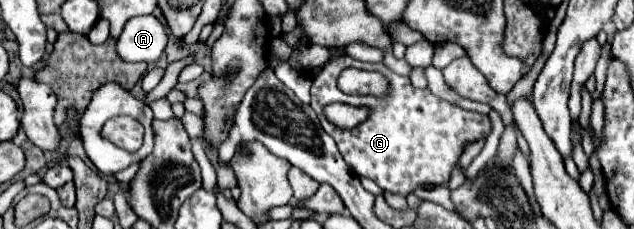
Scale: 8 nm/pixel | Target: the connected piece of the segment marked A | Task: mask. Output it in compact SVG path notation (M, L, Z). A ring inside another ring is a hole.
M135 16L125 24L117 40L117 52L125 62L155 62L165 46L167 32L155 16Z

